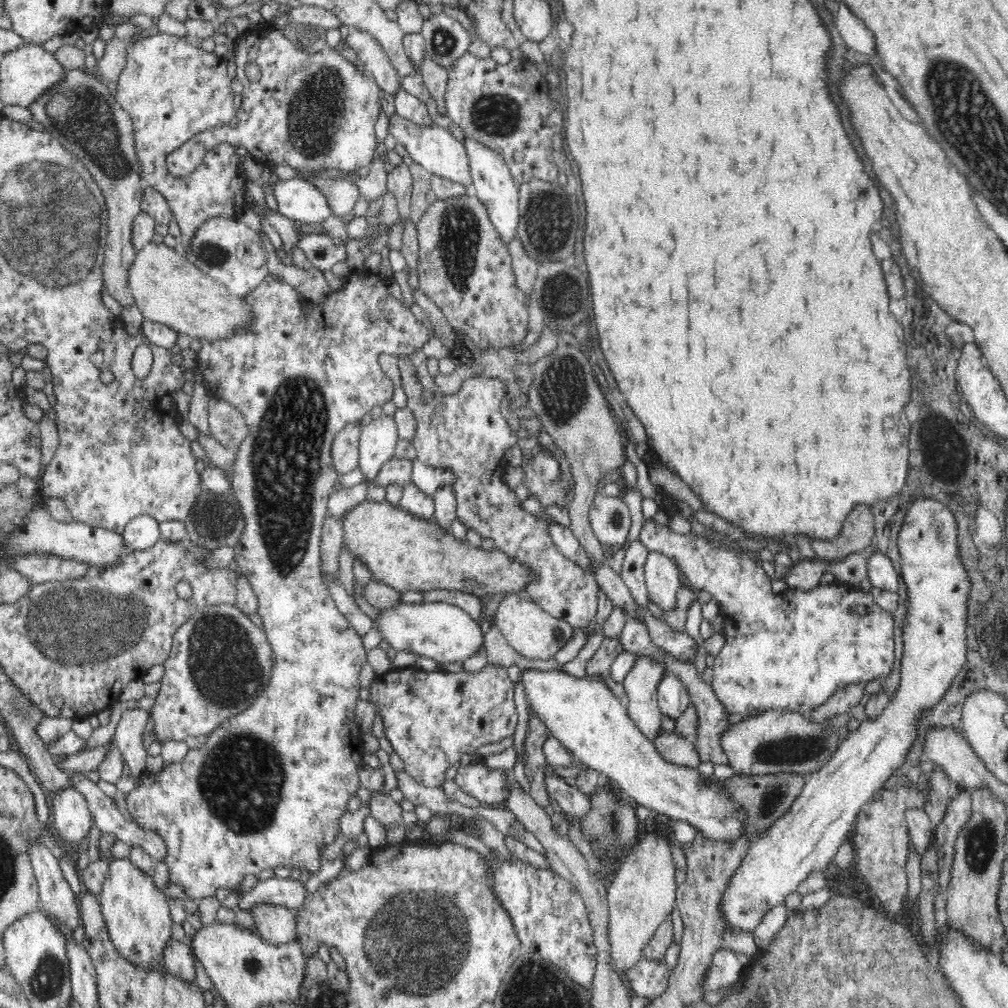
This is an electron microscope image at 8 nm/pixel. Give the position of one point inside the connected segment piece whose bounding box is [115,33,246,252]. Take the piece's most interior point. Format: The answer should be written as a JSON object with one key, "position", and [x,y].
{"position":[172,90]}

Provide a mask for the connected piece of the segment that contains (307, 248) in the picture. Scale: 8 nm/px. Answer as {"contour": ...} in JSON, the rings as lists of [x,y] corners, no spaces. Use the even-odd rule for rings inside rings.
{"contour":[[[325,234],[304,236],[299,241],[298,247],[304,253],[304,257],[310,261],[312,267],[322,272],[332,269],[333,265],[345,260],[347,256],[346,246]]]}

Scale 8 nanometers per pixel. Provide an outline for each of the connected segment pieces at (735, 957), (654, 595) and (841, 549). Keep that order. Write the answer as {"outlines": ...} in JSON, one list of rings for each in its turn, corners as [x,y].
{"outlines":[[[[721,946],[713,954],[712,964],[704,978],[705,992],[718,991],[740,981],[750,966],[751,958],[746,953],[724,949]]],[[[650,551],[644,563],[644,578],[649,600],[664,611],[671,611],[680,586],[680,568],[675,559]]],[[[864,504],[854,506],[834,540],[810,540],[816,559],[823,562],[837,562],[852,553],[869,547],[875,541],[874,517],[870,507]]]]}

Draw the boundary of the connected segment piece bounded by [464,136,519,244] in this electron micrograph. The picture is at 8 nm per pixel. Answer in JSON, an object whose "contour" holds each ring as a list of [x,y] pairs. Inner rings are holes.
{"contour":[[[466,136],[464,147],[468,153],[469,169],[471,179],[476,188],[478,200],[486,205],[488,217],[492,221],[496,231],[499,232],[503,244],[510,244],[517,237],[519,226],[519,187],[511,175],[509,166],[505,160],[496,153],[484,146],[481,142]]]}

